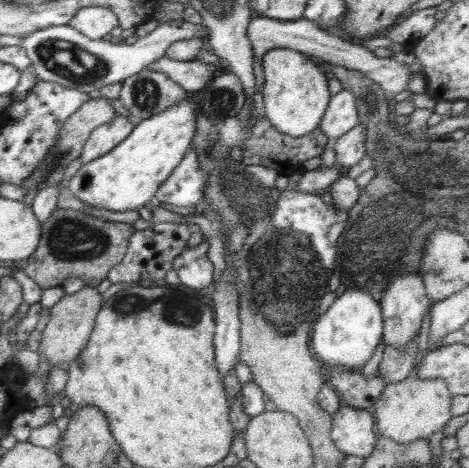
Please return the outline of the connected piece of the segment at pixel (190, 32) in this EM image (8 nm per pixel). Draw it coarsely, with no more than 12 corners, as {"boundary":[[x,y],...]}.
{"boundary":[[185,20],[160,24],[134,44],[89,39],[69,24],[21,40],[43,81],[85,93],[118,85],[203,39]]}

